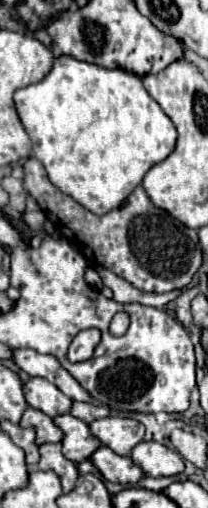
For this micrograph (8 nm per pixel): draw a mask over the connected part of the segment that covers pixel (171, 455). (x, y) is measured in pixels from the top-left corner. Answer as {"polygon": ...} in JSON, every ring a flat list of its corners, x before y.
{"polygon":[[141,441,133,451,131,451,131,459,143,469,145,475,149,477,169,477,169,475,179,475,183,473,185,465,183,465,183,457,161,443,155,441]]}

